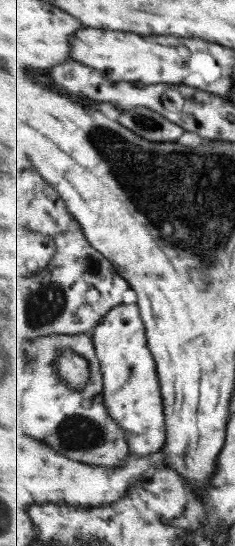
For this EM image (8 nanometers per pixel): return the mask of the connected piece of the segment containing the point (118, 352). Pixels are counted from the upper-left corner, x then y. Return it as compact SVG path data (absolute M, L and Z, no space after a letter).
M122 303L115 306L91 334L101 362L108 413L126 431L132 455L145 457L157 453L167 439L165 406L157 360L149 347L139 305Z

